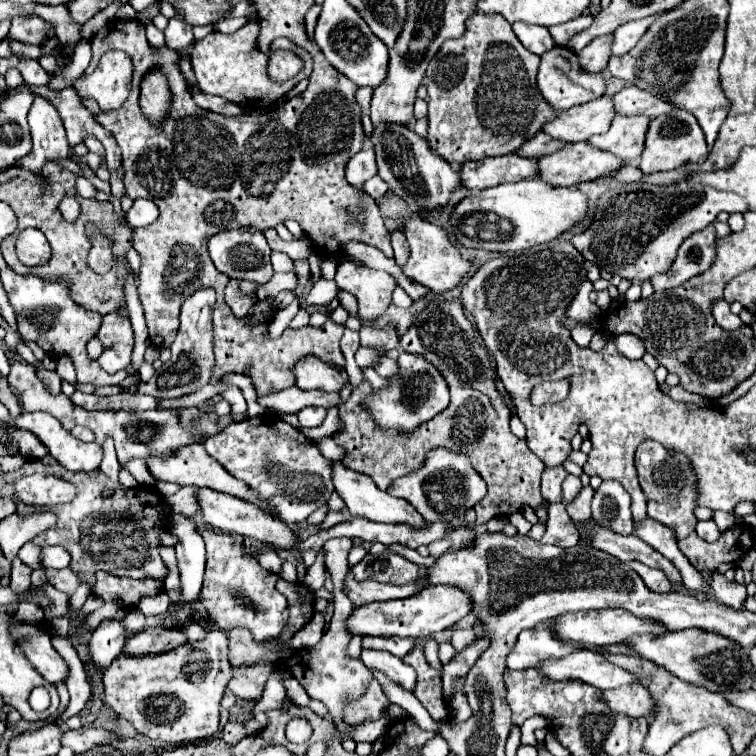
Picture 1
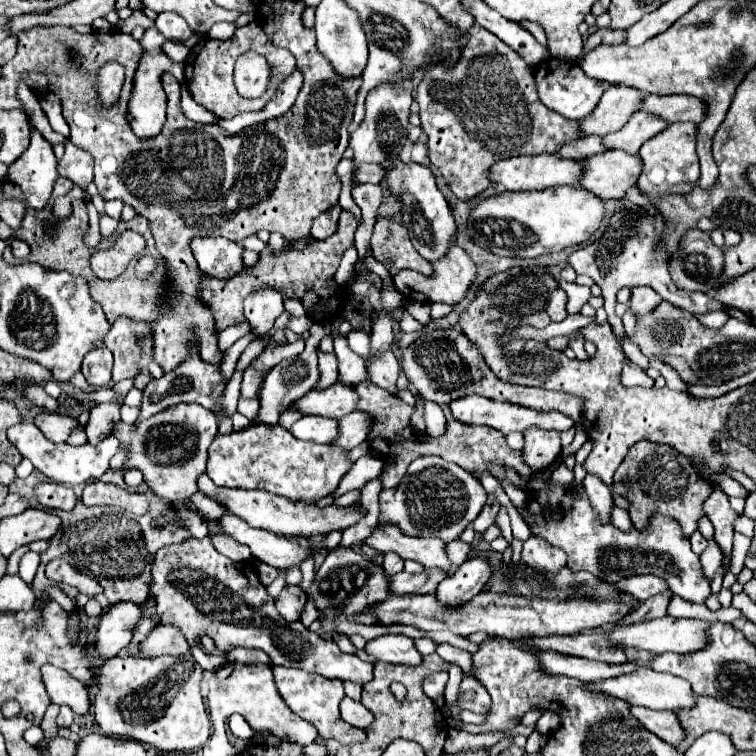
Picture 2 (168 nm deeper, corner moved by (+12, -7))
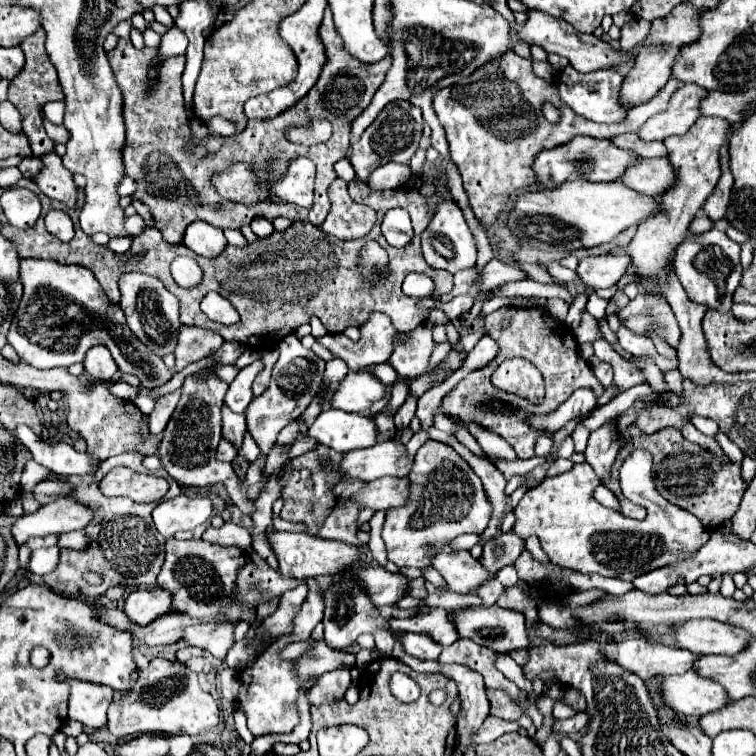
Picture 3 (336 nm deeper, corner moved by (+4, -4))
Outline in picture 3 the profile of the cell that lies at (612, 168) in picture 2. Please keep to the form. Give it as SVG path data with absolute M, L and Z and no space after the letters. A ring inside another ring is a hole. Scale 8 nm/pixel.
M638 158L620 176L620 182L640 194L658 196L674 184L674 172L666 158Z

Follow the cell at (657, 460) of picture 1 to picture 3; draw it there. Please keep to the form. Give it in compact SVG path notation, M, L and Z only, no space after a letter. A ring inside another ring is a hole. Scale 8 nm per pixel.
M626 428L622 430L620 434L628 436L630 442L623 446L616 457L614 462L614 468L612 468L612 480L608 480L608 488L618 496L620 500L620 512L628 518L634 518L634 520L642 520L646 516L646 510L642 506L636 506L632 502L628 502L628 498L624 498L622 490L620 490L620 482L618 482L618 470L625 460L625 458L631 454L634 450L648 450L652 454L652 480L656 484L656 490L672 504L692 512L706 528L710 526L720 526L722 520L726 518L732 518L740 500L742 500L742 494L744 494L744 482L740 478L740 466L736 464L728 464L728 466L722 466L722 462L712 456L708 450L700 448L698 444L692 444L688 442L680 430L676 428L662 428L660 432L652 434L652 436L644 436L640 432L636 432L636 428Z

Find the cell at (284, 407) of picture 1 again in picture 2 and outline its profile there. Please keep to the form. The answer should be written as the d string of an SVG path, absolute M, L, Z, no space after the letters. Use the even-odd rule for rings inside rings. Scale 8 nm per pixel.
M336 381L328 389L322 391L310 391L302 399L294 403L304 415L320 415L320 417L332 417L340 419L358 407L358 393L352 385L344 385L342 381Z

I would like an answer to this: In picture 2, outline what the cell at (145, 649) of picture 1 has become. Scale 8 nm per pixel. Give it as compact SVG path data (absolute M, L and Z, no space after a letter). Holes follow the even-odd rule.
M158 625L150 637L142 643L142 657L156 657L156 655L184 655L188 651L188 641L178 627L172 625Z

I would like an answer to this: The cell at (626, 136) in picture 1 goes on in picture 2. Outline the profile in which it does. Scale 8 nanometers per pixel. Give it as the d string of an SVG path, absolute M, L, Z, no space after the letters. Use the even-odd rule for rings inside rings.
M638 111L630 117L630 121L616 133L610 133L604 137L604 145L608 149L622 149L626 153L636 155L640 151L640 145L660 131L664 131L668 123L656 115L648 115L648 111Z

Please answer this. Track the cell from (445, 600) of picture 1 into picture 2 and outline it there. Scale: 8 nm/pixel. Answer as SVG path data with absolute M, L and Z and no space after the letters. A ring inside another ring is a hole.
M468 559L438 585L436 597L450 607L462 605L486 587L488 575L492 575L492 567L484 559Z

